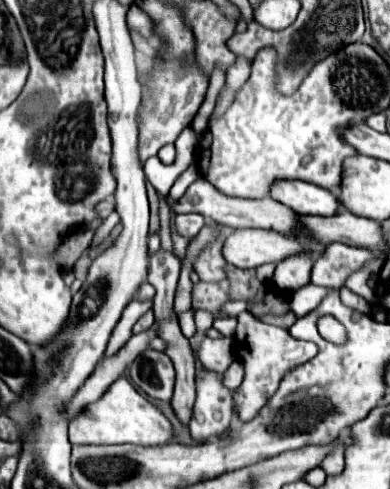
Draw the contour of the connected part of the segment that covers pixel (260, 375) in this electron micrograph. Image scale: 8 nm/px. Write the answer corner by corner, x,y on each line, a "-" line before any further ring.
248,311
238,315
238,331
234,335
234,345
238,351
238,359
242,359
246,371
242,385
234,391
234,403
242,423
254,419
254,415
268,403
268,399
278,389
280,379
286,371
306,363
312,357
312,353
318,353
316,343
298,341
286,329
276,325
266,325

